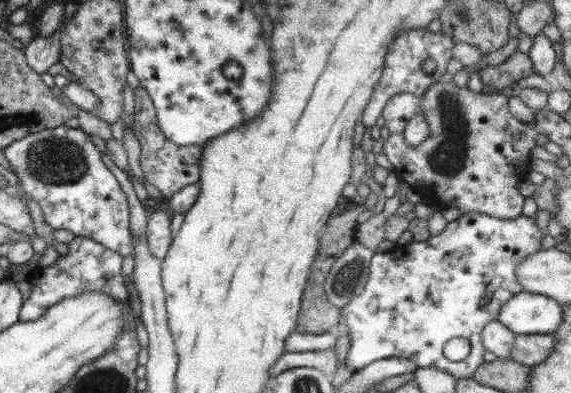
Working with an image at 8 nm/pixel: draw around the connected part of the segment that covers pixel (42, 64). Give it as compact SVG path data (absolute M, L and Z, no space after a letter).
M55 29L45 38L36 36L25 46L24 60L36 74L47 73L58 62L60 56L59 29Z

